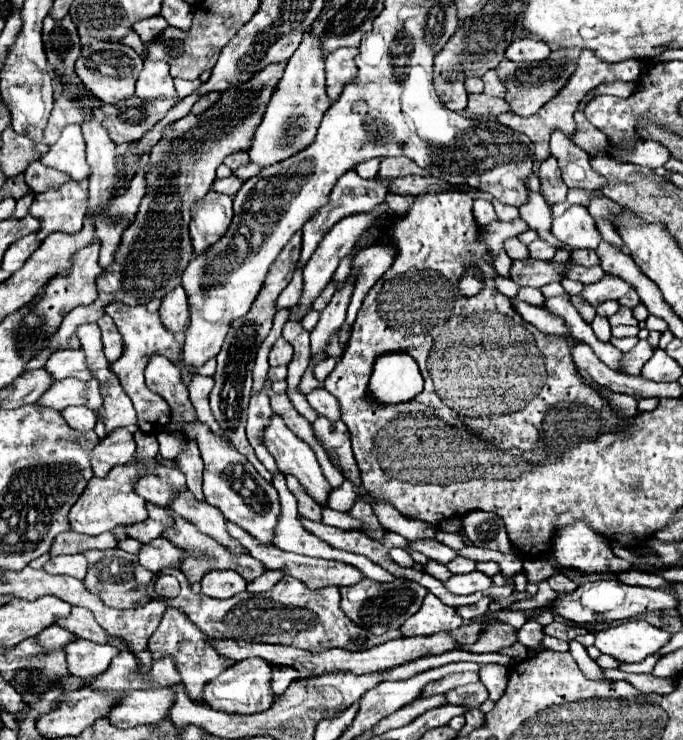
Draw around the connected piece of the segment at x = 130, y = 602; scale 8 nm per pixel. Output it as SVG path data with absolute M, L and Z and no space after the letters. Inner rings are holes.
M120 548L112 550L94 550L94 552L84 552L88 556L88 574L84 578L86 588L94 592L104 604L110 608L138 608L148 604L152 598L148 596L148 584L154 580L154 572L142 568L138 564L136 554L128 554Z

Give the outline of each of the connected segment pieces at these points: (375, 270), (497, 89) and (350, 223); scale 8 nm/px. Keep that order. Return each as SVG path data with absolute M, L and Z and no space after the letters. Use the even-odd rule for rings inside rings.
M374 244L368 248L362 248L362 252L356 252L352 262L350 262L350 270L356 274L356 286L352 292L352 300L348 304L348 314L346 320L340 328L340 346L344 348L344 344L348 342L352 324L356 320L356 314L360 310L360 304L364 300L364 296L368 294L368 290L374 286L374 282L390 268L390 264L394 262L394 248L392 246L382 246L382 244Z
M494 68L494 70L488 70L488 72L482 76L482 80L484 80L484 92L486 92L488 96L500 96L500 98L504 98L506 88L504 88L504 84L502 84L496 68Z
M380 204L380 206L376 206L370 214L354 214L354 216L348 216L348 218L340 220L336 226L330 228L330 232L322 238L322 242L318 244L316 252L312 254L312 258L310 258L308 264L304 266L304 272L302 272L302 274L304 274L304 290L302 290L302 296L300 296L298 304L292 308L296 320L302 320L302 318L308 314L308 310L310 310L312 304L314 304L314 300L322 294L322 290L324 290L324 288L328 286L328 282L332 280L332 274L334 274L334 270L338 268L340 260L352 252L352 248L354 248L358 236L360 236L364 230L368 230L370 224L376 224L376 220L386 218L386 216L392 216L392 210L388 208L388 204Z

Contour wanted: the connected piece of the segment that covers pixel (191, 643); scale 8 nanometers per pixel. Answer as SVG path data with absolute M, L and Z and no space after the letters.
M174 606L166 608L158 630L148 640L148 648L150 648L152 656L168 654L168 656L174 656L174 660L178 660L178 670L182 674L182 682L186 684L186 692L194 702L198 702L198 692L202 690L202 684L206 684L206 680L220 676L226 668L236 664L234 660L228 660L222 654L218 654L216 648L212 646L212 642L208 640L208 636L198 626L194 626L194 622L190 622L190 618L182 610L174 608Z

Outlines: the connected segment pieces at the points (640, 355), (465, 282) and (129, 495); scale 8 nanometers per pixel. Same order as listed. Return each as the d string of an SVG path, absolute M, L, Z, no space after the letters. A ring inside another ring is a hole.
M640 340L630 352L626 352L622 356L622 370L626 370L626 374L640 374L644 362L652 356L652 348L648 344L648 340Z
M468 270L462 278L460 278L460 292L474 296L478 290L482 290L482 280L480 280L480 272L478 270Z
M156 458L146 460L146 462L128 462L128 464L122 464L118 468L112 468L106 478L92 478L88 482L86 490L82 492L82 496L78 498L78 502L70 510L68 518L70 518L72 530L96 536L100 532L112 530L118 524L130 526L130 524L146 520L146 516L148 516L146 500L134 492L134 484L140 480L140 476L146 470L156 468L156 466L160 466L160 462Z

